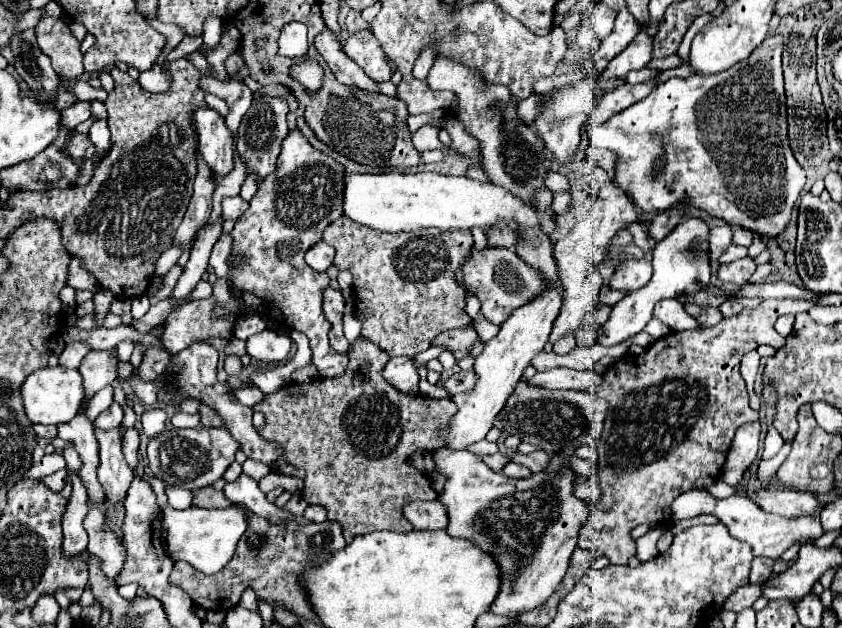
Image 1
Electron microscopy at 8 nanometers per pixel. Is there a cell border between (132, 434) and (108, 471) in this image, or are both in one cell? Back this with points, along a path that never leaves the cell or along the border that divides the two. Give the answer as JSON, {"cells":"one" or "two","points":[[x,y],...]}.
{"cells":"two","points":[[122,437],[121,446],[125,461],[128,463],[129,467],[134,472]]}

